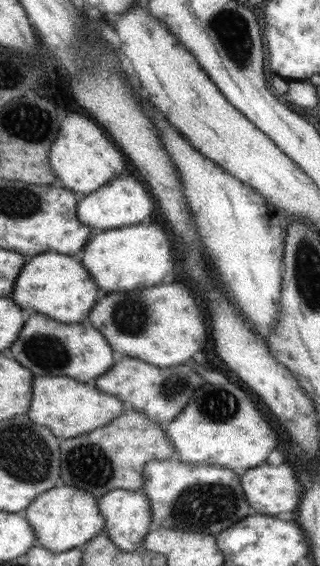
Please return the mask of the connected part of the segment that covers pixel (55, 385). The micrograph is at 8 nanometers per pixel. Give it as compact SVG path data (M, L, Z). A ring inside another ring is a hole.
M51 375L33 377L33 399L27 411L34 424L48 428L60 439L72 439L105 427L126 410L122 400L106 395L98 387L90 387L70 377Z

